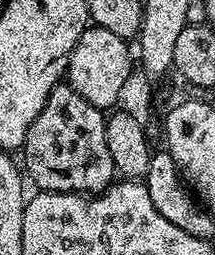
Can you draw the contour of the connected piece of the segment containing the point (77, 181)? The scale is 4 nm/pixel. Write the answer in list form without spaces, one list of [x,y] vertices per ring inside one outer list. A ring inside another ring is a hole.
[[[63,81],[48,93],[44,109],[32,121],[20,155],[26,158],[24,171],[38,191],[77,191],[97,193],[115,182],[112,153],[104,141],[106,115],[96,105],[84,101],[76,89]]]

